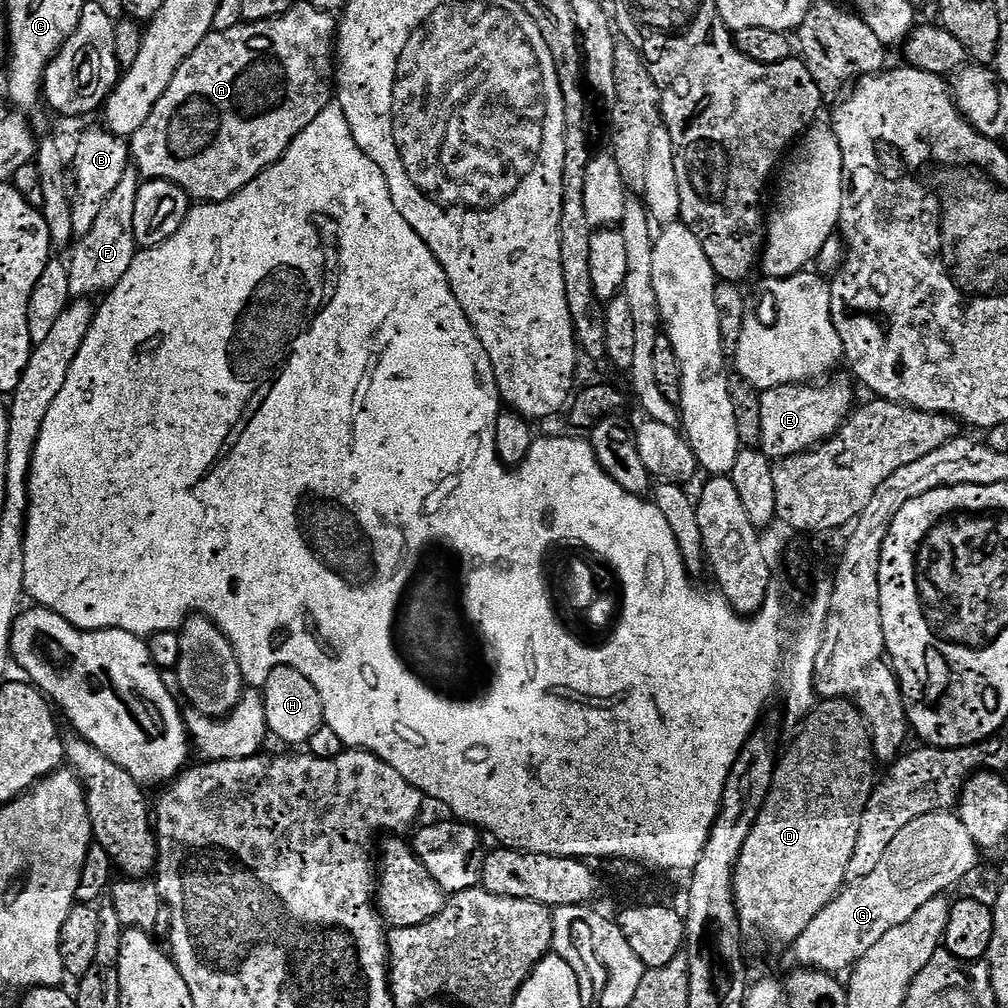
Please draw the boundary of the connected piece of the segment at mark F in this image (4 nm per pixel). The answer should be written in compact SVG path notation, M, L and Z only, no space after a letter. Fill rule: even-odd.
M130 166L126 174L122 174L122 182L106 198L106 206L94 218L94 226L90 226L90 234L79 237L71 249L72 260L67 261L69 274L69 290L76 298L96 298L107 293L130 270L130 262L138 251L134 238L134 202L140 200L142 187L141 177L135 167Z

